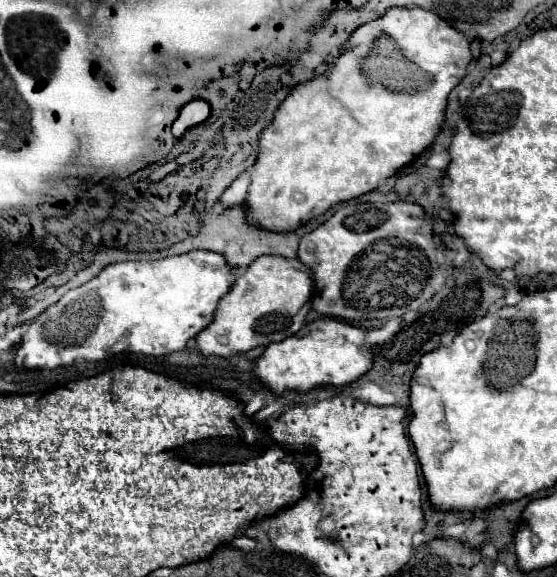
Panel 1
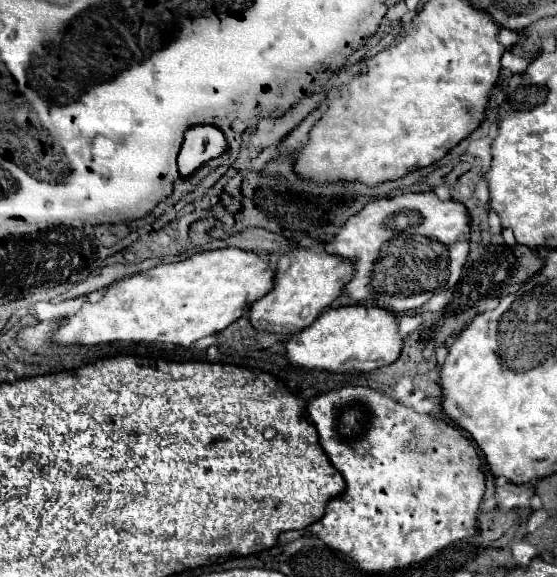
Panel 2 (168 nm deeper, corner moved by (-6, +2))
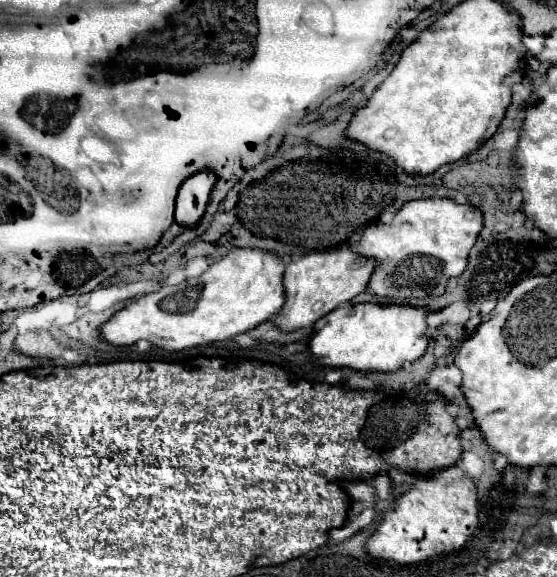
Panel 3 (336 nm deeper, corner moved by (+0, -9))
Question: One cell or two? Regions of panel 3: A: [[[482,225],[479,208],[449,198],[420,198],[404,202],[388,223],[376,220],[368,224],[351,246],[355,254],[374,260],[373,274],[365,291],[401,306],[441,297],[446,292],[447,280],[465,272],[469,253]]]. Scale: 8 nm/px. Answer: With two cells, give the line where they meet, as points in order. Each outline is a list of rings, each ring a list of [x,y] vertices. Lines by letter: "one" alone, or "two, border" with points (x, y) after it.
A: one

